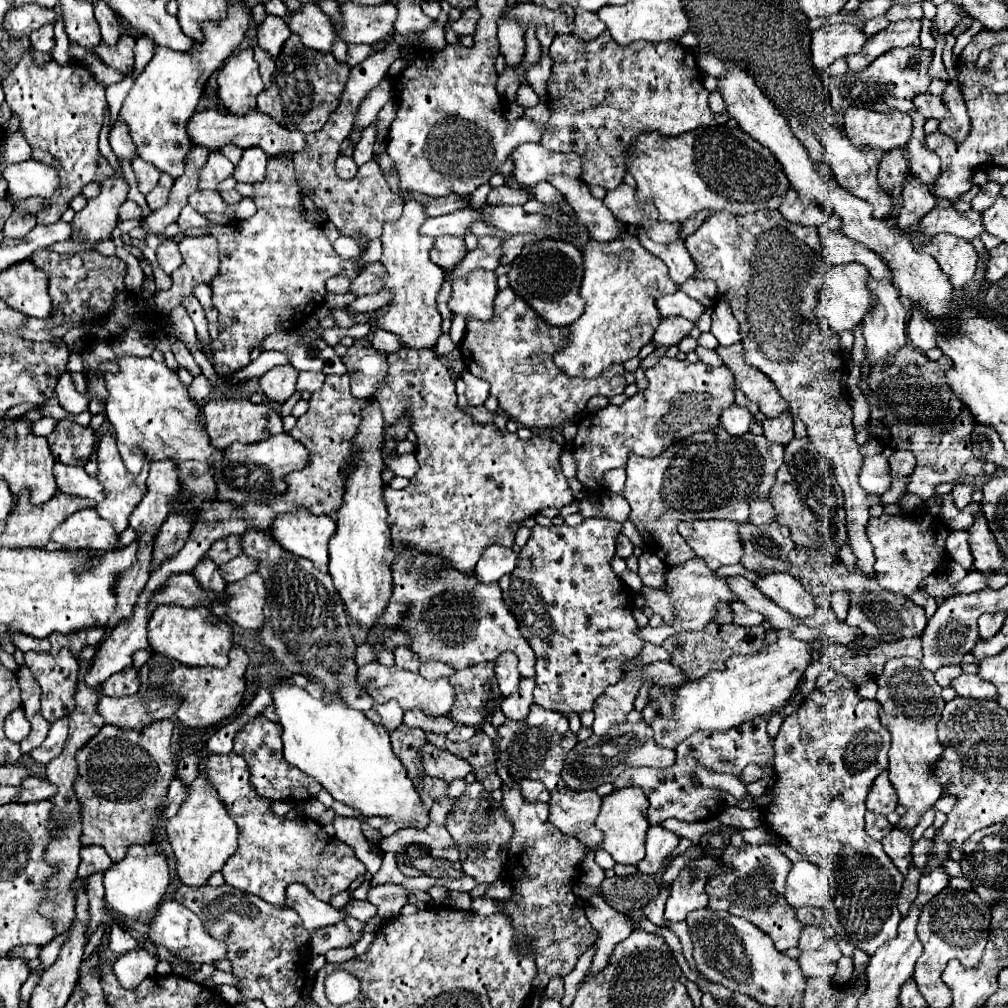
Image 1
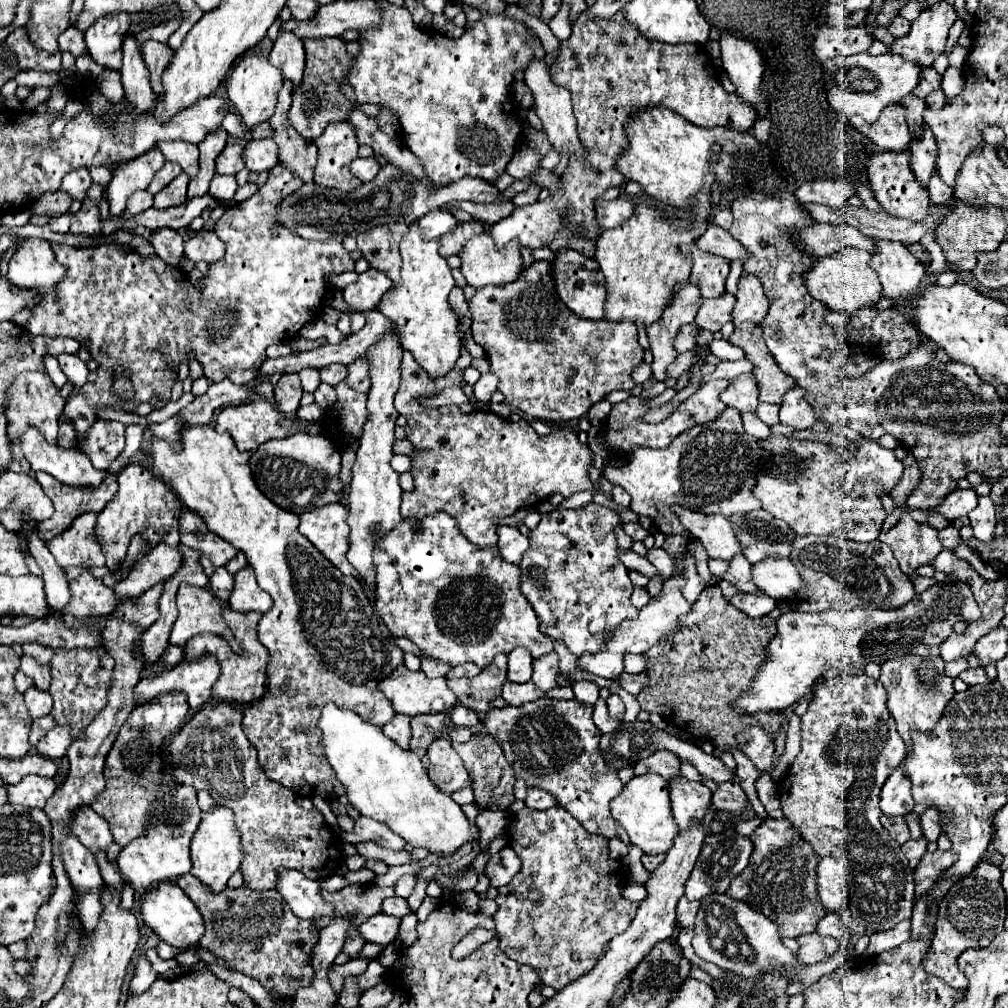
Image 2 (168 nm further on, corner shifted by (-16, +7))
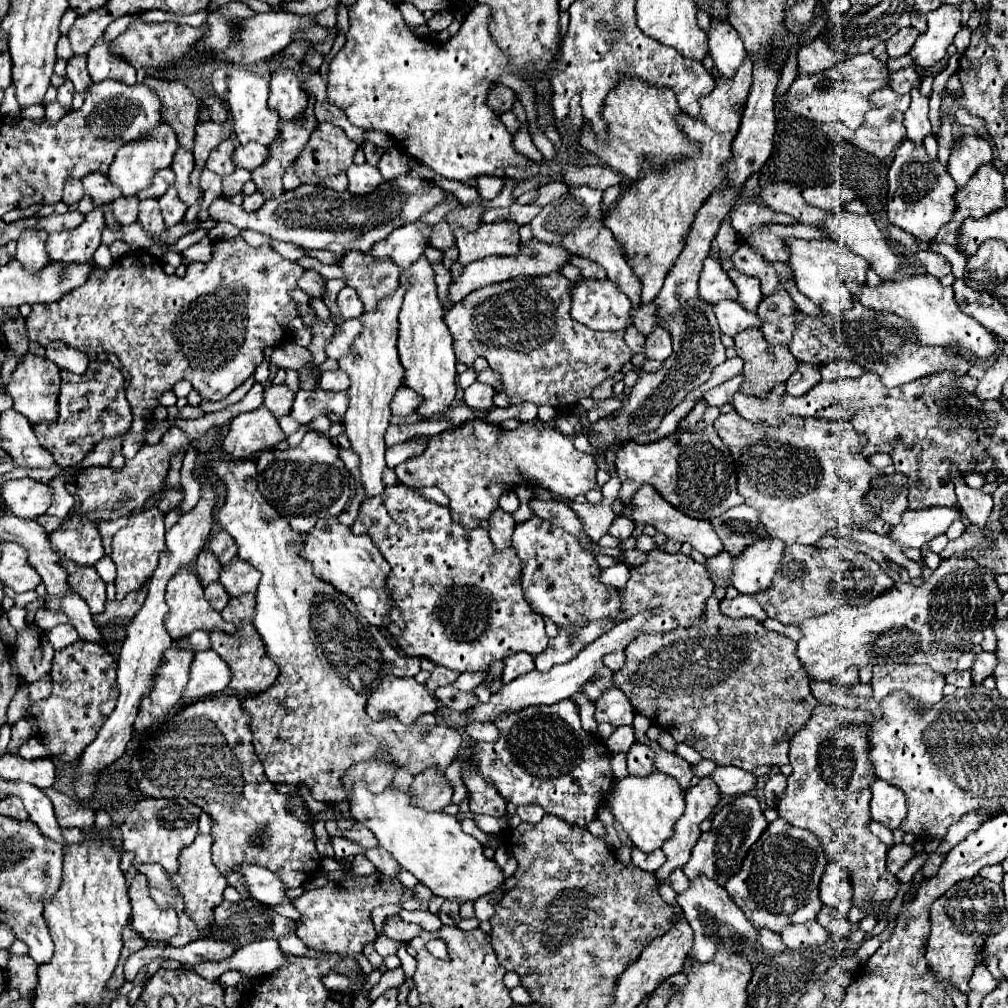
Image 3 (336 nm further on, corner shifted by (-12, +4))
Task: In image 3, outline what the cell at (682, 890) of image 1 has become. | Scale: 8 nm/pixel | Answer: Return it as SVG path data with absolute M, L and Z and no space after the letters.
M750 794L738 796L734 802L726 804L726 808L722 808L714 816L712 830L704 832L700 836L700 840L692 848L692 856L690 856L688 864L682 868L684 874L690 880L694 880L696 876L710 876L720 886L724 886L740 870L742 860L746 858L750 846L762 836L766 826L768 826L768 822L766 822L766 818L764 818L764 814L760 810L758 800L754 796L750 796Z

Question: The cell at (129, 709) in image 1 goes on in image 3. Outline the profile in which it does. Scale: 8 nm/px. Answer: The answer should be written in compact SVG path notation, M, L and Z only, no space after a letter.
M214 650L196 652L190 664L189 680L183 700L194 704L206 696L214 696L228 686L230 678L232 674L228 664Z

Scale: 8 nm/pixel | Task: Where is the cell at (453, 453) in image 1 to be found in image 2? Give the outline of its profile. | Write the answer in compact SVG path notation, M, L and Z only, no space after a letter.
M404 351L402 359L402 377L400 377L400 389L396 393L394 405L402 417L406 417L406 439L412 443L414 453L412 459L412 477L416 491L402 495L402 515L404 517L422 517L434 511L446 511L450 513L458 525L460 531L466 535L468 541L480 547L496 545L496 525L492 523L502 513L514 515L520 507L532 507L538 505L540 499L544 501L552 493L560 493L564 497L570 497L572 493L592 489L588 467L592 465L592 451L588 445L582 445L578 441L578 433L568 427L554 429L550 435L540 437L530 427L526 419L512 423L508 419L502 419L494 413L462 413L460 407L448 405L440 409L426 409L420 405L420 399L430 397L444 387L460 385L462 373L452 369L448 377L442 377L442 381L428 381L424 369L416 365L414 357Z

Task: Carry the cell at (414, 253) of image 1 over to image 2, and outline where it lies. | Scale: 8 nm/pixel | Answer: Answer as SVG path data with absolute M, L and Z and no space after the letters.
M416 223L400 243L402 253L402 287L388 291L380 301L380 311L394 323L402 335L402 347L414 355L414 361L430 379L440 379L454 369L460 357L460 341L456 331L458 317L448 309L448 293L456 285L446 259L438 253L438 241L424 241Z

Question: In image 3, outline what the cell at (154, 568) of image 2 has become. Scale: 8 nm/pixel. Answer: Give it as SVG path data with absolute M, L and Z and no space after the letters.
M144 582L136 592L128 592L128 596L124 596L122 600L112 600L112 602L106 602L106 608L102 614L94 616L94 624L102 626L104 620L114 620L118 616L134 616L140 608L142 608L142 602L148 594L148 582Z

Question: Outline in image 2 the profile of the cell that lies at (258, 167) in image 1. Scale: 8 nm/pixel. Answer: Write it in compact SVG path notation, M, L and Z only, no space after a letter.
M250 139L242 153L242 161L250 171L268 171L278 163L278 147L272 139Z

